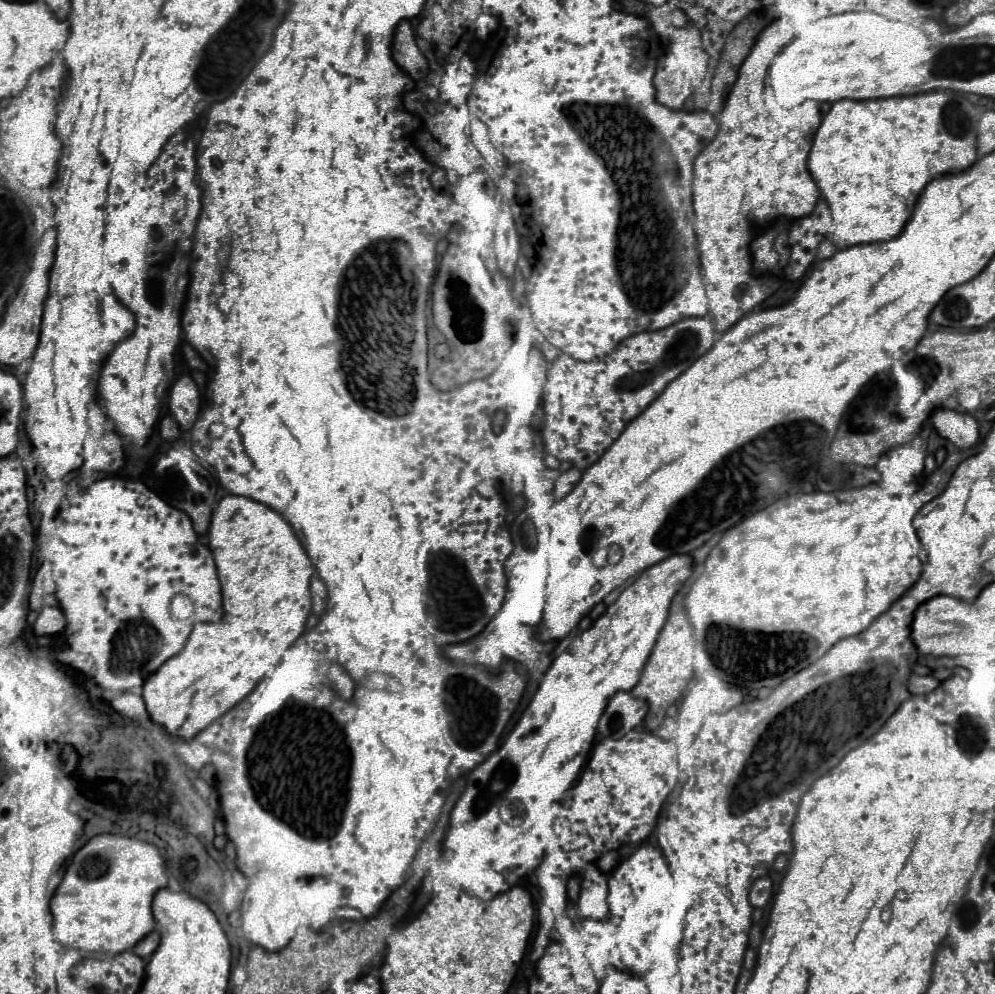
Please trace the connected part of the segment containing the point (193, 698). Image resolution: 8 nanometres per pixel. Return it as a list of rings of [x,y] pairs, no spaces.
[[[225,496],[211,518],[209,548],[221,580],[225,618],[221,624],[197,624],[185,648],[169,658],[143,684],[143,698],[151,720],[163,726],[169,734],[187,740],[205,730],[255,688],[255,682],[261,680],[271,662],[279,662],[269,658],[279,656],[279,652],[287,650],[303,634],[307,616],[311,614],[309,580],[313,576],[313,564],[289,522],[273,508],[245,496]]]

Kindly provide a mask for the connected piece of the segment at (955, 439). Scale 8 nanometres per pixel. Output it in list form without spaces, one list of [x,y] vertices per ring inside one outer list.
[[[937,410],[931,414],[929,422],[937,428],[937,432],[953,442],[957,448],[971,448],[979,442],[979,424],[969,414],[957,414],[953,410]]]

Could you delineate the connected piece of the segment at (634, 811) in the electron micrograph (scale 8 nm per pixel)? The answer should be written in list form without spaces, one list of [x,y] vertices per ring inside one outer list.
[[[633,730],[625,734],[625,738],[613,740],[605,738],[601,740],[591,752],[586,761],[579,782],[565,794],[561,802],[559,816],[555,820],[555,834],[557,838],[573,838],[569,842],[563,842],[563,846],[571,852],[575,852],[581,858],[575,858],[575,874],[581,876],[581,896],[577,902],[577,912],[581,918],[591,920],[605,920],[609,916],[607,906],[607,876],[595,866],[595,860],[609,852],[617,850],[625,844],[641,844],[649,838],[649,834],[655,828],[659,810],[665,802],[665,798],[671,794],[671,790],[677,784],[679,778],[679,766],[677,766],[677,748],[673,742],[667,742],[653,732],[647,730]]]

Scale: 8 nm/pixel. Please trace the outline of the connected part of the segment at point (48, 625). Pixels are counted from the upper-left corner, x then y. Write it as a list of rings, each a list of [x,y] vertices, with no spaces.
[[[45,606],[41,612],[39,612],[39,618],[33,626],[33,634],[35,636],[53,636],[53,634],[59,634],[63,632],[65,628],[65,616],[59,608],[55,606]]]

